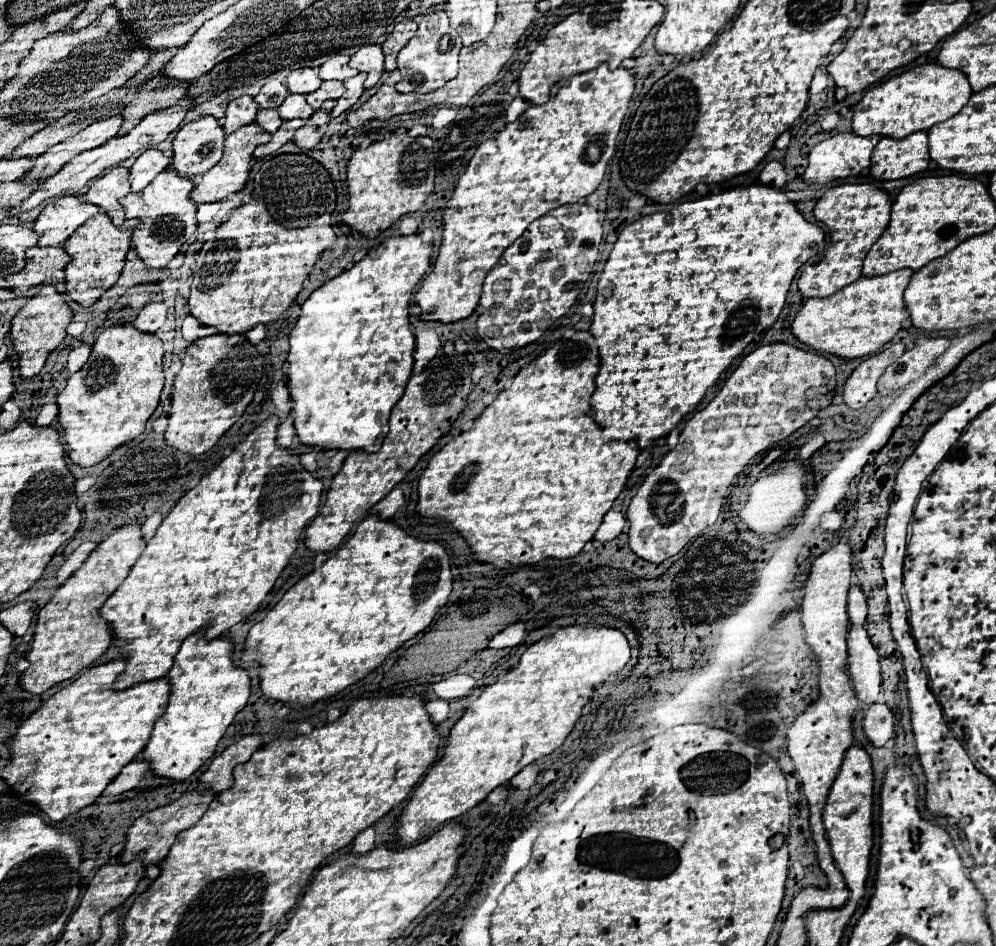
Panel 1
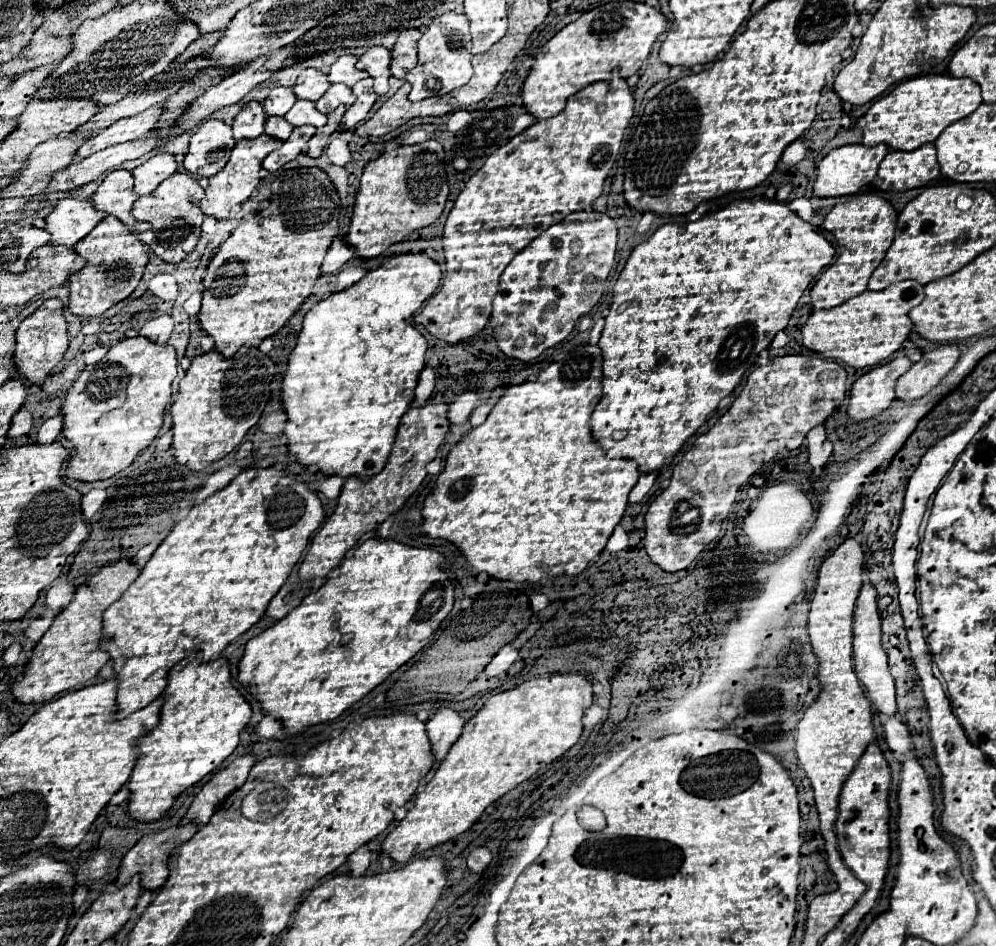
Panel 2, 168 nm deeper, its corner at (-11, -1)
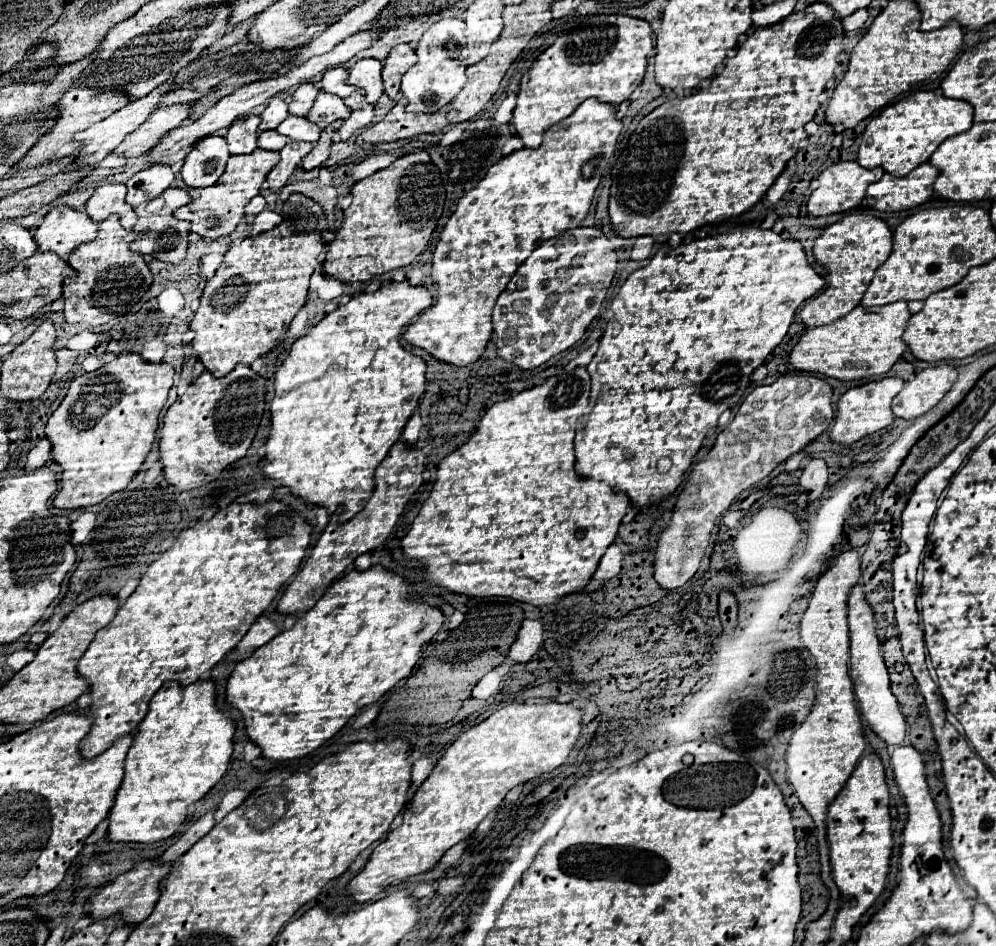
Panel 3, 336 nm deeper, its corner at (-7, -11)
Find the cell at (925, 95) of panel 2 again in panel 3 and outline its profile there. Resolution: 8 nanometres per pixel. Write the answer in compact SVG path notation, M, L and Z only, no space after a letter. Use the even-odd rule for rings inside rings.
M916 91L908 97L890 103L876 117L870 119L862 133L858 151L858 163L862 167L884 167L884 171L904 177L920 163L928 161L936 147L966 129L972 127L974 109L964 99L948 99L934 91Z

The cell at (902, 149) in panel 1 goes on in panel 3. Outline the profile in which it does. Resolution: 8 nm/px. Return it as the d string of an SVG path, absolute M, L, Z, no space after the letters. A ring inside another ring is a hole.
M922 163L912 173L896 177L884 173L884 177L868 187L868 205L878 211L906 211L928 201L934 193L936 169L930 163Z

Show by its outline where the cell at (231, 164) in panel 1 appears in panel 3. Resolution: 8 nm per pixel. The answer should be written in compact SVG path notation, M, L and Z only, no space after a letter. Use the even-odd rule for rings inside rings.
M256 149L250 155L230 155L228 167L224 175L220 175L218 183L198 189L196 195L192 195L192 201L176 211L176 219L188 219L192 223L192 231L198 233L200 237L208 239L218 239L230 235L236 225L244 217L244 205L260 193L260 185L264 183L268 171L280 161L278 151L266 151L266 149Z

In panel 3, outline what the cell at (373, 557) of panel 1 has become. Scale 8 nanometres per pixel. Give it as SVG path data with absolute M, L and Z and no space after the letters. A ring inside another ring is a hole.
M372 565L366 571L352 569L326 589L318 603L292 629L278 633L234 667L226 687L226 701L240 709L248 737L262 747L264 757L286 761L308 755L340 731L362 707L376 703L400 679L410 677L424 645L438 633L444 615L438 607L408 601L408 587L406 577L382 565Z

